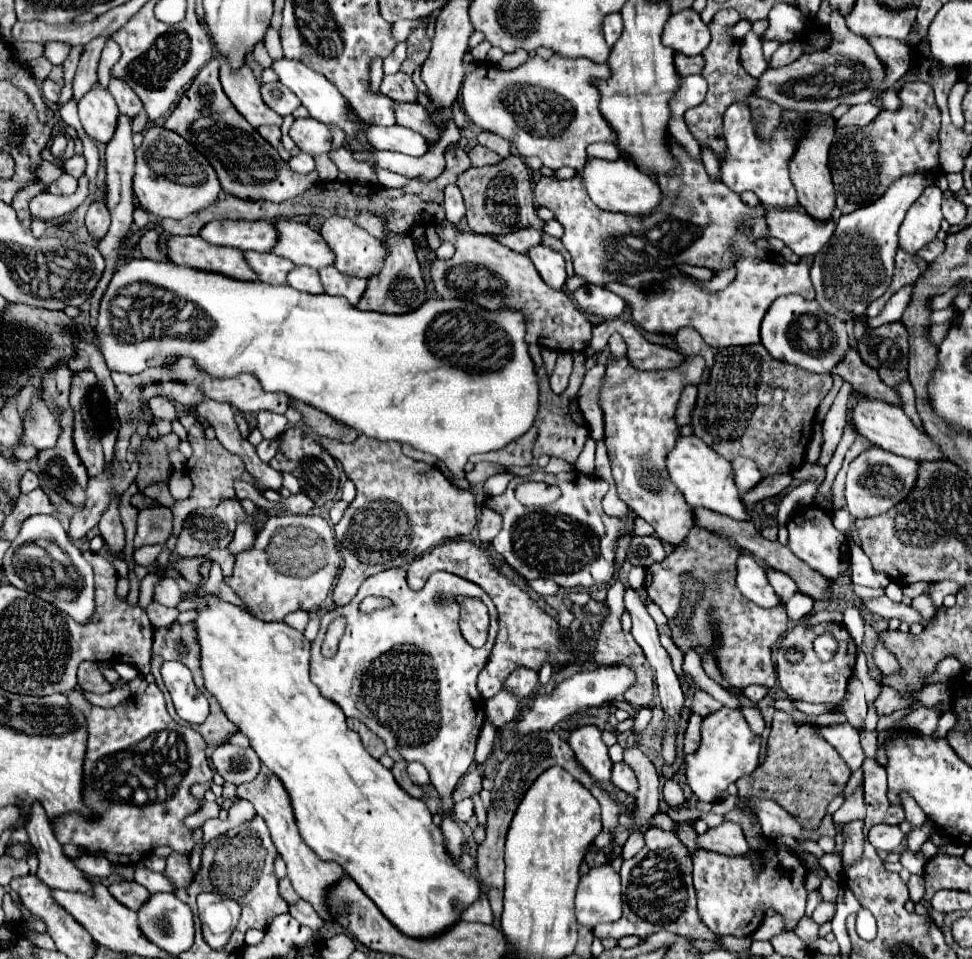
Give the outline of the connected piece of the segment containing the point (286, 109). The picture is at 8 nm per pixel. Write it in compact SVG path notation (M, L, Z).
M281 82L261 84L261 96L263 96L265 104L281 116L293 114L301 106L299 98L289 88L285 88Z

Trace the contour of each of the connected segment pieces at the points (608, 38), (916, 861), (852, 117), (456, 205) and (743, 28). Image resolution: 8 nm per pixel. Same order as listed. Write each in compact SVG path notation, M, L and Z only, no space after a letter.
M619 14L605 16L605 20L603 20L603 34L605 34L605 42L609 46L613 46L617 42L617 38L621 36L621 30L623 30L623 20L621 20Z
M905 850L903 852L903 856L901 856L901 860L899 860L911 874L921 874L923 872L923 868L925 868L925 860L923 860L923 856L919 854L919 852L909 852L909 850Z
M871 102L857 104L857 106L851 106L849 112L841 116L841 120L837 120L837 126L867 126L877 114L879 114L879 108L875 104Z
M449 184L449 188L445 188L445 218L457 224L463 216L465 216L465 206L463 206L461 192L455 184Z
M739 20L737 24L733 24L733 26L727 26L727 32L731 34L731 36L735 36L735 38L743 38L747 32L751 30L751 22L747 22L747 20Z

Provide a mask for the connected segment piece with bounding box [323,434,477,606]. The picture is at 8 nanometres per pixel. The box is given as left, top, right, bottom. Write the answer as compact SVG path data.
M359 434L359 438L351 444L335 442L323 438L323 448L343 464L343 470L347 478L355 484L357 496L345 510L343 518L335 526L335 536L341 546L341 554L345 560L343 572L339 574L339 580L333 590L333 600L337 606L345 606L353 600L363 580L369 576L385 570L385 568L405 568L415 558L419 558L423 552L447 542L455 540L459 536L471 534L471 530L477 524L477 508L475 498L471 492L459 492L451 486L451 482L443 476L443 472L437 466L417 462L407 458L399 444L379 444L377 440Z

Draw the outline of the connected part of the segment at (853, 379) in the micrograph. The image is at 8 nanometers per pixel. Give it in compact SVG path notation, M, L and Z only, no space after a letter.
M849 348L849 352L845 354L845 360L841 360L841 364L833 366L833 374L839 374L845 380L849 380L853 384L853 390L867 398L885 400L889 404L901 404L899 394L879 380L877 370L863 364L863 360L855 352L855 348Z

